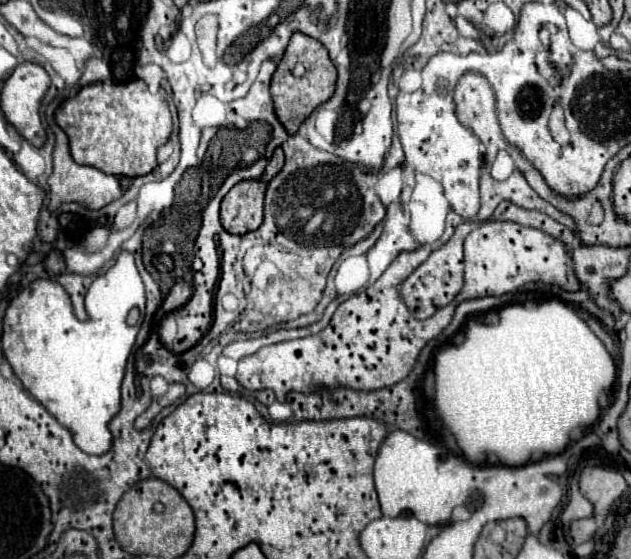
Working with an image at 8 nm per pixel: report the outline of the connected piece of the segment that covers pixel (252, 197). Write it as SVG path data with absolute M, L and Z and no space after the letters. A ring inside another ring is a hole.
M268 163L260 181L242 181L234 185L222 199L220 219L228 233L244 235L262 223L264 191L268 181L282 169L284 163Z

